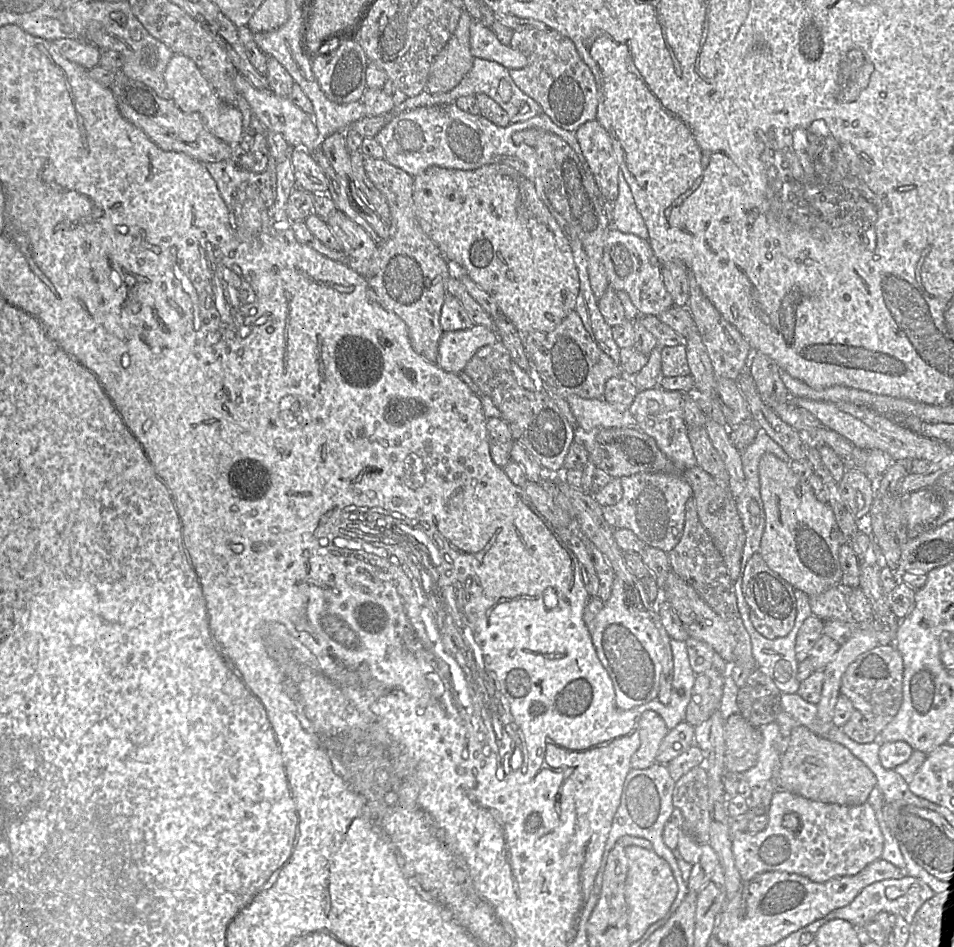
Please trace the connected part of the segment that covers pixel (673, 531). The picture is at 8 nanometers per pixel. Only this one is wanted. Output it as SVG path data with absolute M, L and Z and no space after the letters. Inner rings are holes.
M637 473L620 478L623 495L621 500L610 506L604 506L603 516L614 529L631 530L646 545L659 548L664 552L672 550L680 541L685 522L685 504L691 498L693 491L689 483L680 474L667 473Z

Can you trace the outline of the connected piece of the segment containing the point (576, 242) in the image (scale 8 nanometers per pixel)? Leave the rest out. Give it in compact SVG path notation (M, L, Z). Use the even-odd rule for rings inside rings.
M549 205L551 214L555 217L569 239L574 262L579 276L579 293L576 299L575 312L602 351L615 362L619 362L620 348L613 338L612 327L607 324L598 307L588 276L588 258L581 241L578 239L574 227L553 207Z

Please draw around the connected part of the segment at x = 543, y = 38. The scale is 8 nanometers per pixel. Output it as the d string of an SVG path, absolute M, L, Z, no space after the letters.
M551 28L514 30L509 45L527 58L525 67L509 69L510 76L524 93L539 103L542 112L548 115L556 125L565 130L576 131L585 122L596 120L598 89L595 77L570 38Z

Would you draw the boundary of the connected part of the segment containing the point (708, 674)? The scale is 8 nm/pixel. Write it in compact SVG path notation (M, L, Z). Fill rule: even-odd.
M710 668L696 675L691 700L686 708L685 721L696 727L718 711L724 686L724 674Z

